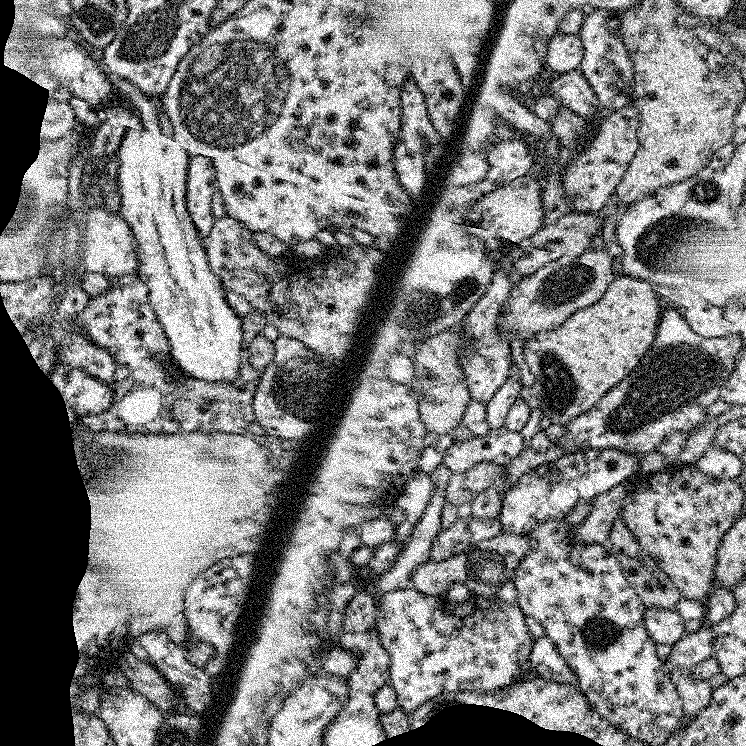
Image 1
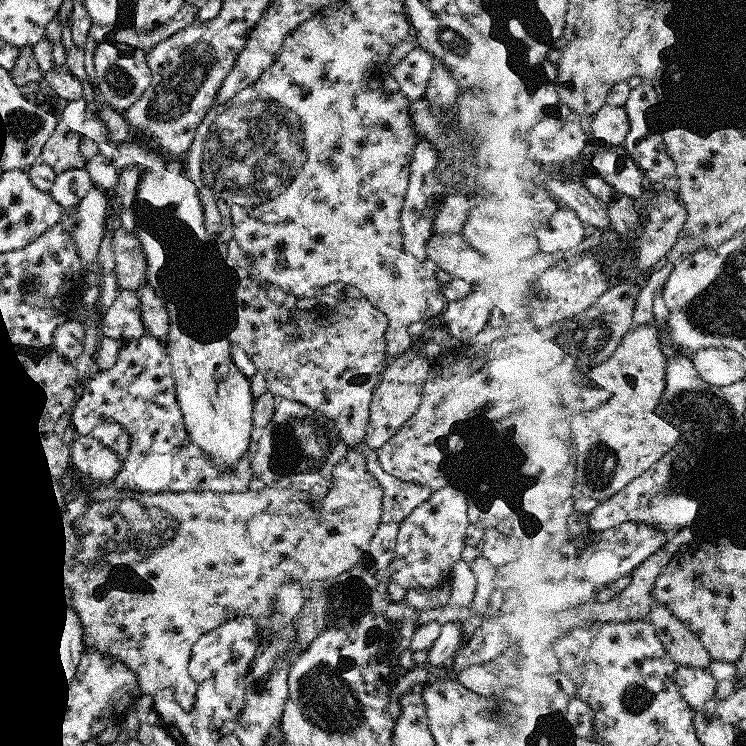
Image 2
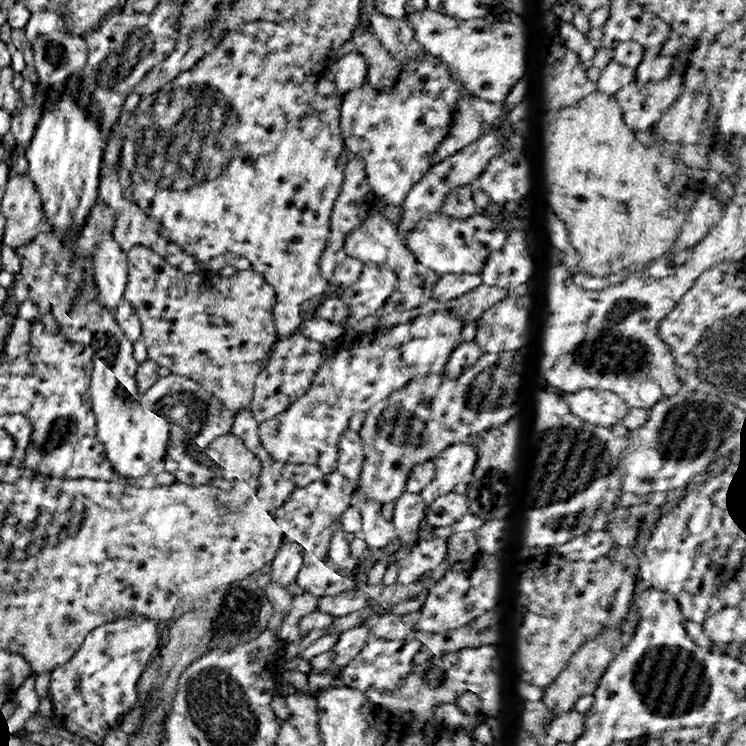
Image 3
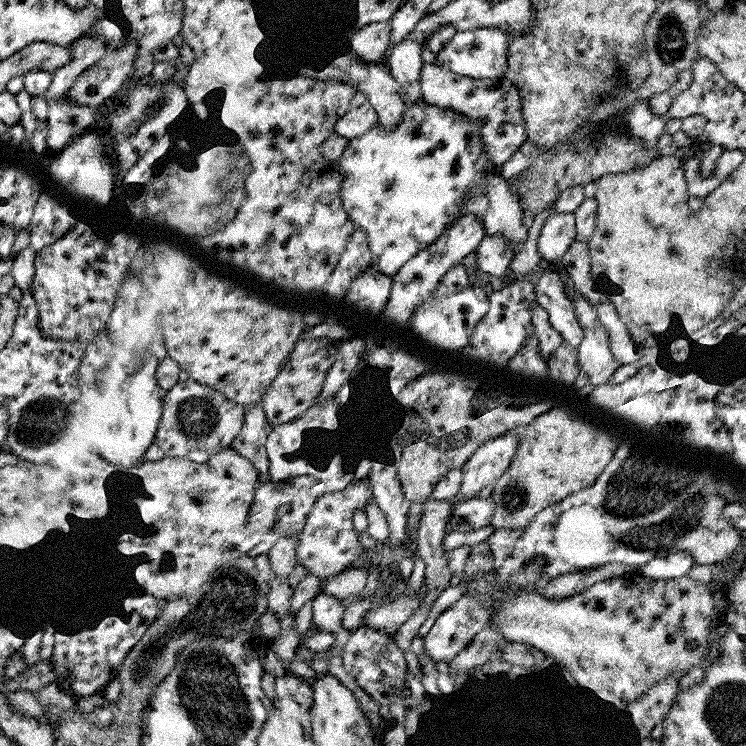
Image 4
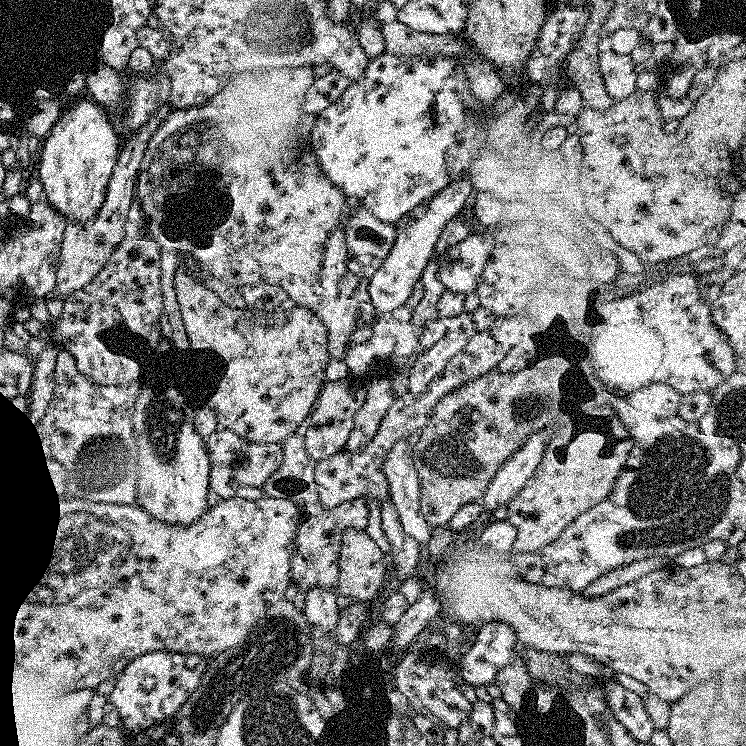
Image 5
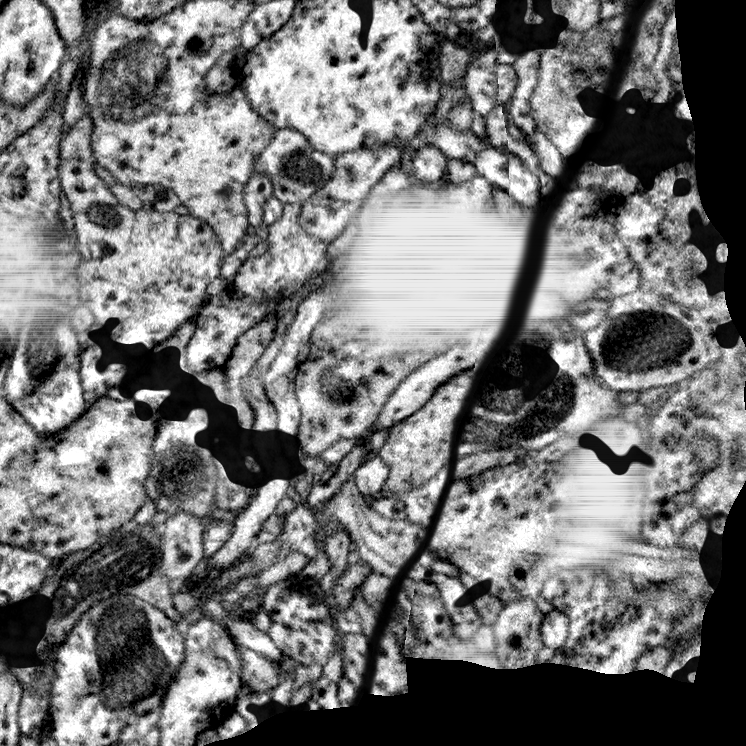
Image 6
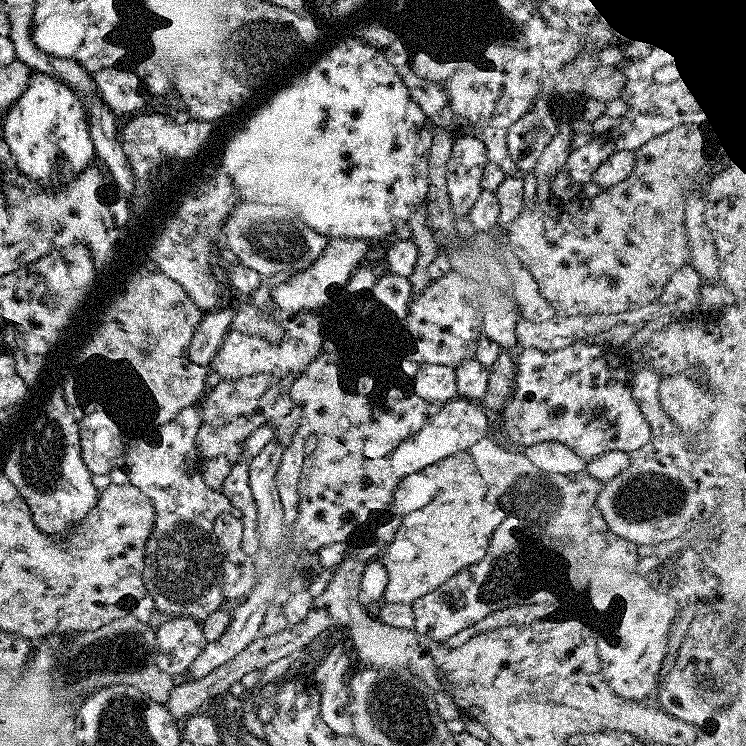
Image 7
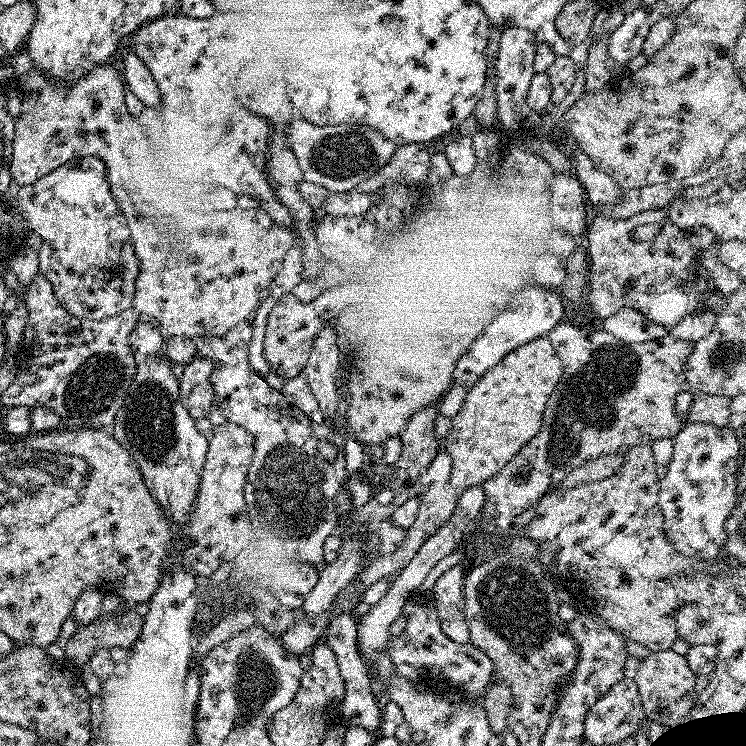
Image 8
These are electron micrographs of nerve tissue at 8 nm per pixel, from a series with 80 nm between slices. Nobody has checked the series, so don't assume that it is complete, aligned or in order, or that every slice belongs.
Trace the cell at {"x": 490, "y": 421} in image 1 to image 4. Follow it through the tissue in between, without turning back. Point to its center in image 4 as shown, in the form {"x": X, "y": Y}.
{"x": 490, "y": 461}

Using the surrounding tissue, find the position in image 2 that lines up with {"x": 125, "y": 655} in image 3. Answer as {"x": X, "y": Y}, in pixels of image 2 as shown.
{"x": 231, "y": 662}

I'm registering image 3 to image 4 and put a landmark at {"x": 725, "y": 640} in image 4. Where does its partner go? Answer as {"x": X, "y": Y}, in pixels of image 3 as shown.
{"x": 657, "y": 613}

